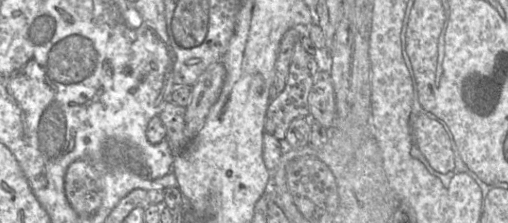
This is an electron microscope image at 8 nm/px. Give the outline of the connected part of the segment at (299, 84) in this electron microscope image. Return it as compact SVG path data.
M300 36L294 46L284 90L268 105L264 130L282 141L292 120L309 117L309 93L319 72L315 57L304 50Z

